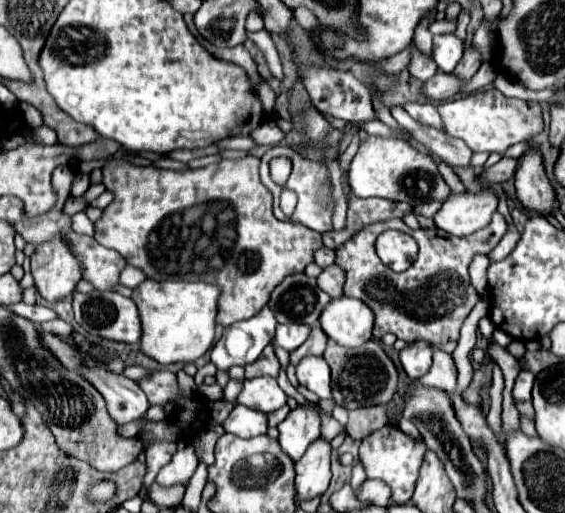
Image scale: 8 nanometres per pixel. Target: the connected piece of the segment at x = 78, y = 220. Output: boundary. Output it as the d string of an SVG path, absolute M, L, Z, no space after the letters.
M79 211L79 213L75 213L73 217L71 217L71 227L75 229L75 233L79 233L79 235L93 235L95 233L95 227L93 227L93 223L89 221L89 217L85 215L85 211Z

